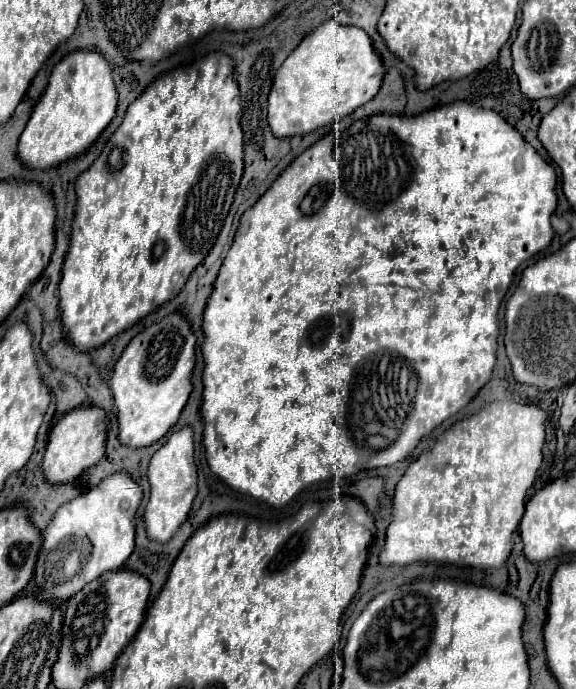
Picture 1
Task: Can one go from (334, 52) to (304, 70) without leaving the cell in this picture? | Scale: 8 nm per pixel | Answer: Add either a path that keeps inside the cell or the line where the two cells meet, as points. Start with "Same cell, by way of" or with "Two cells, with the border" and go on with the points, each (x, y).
Same cell, by way of (317, 60)

